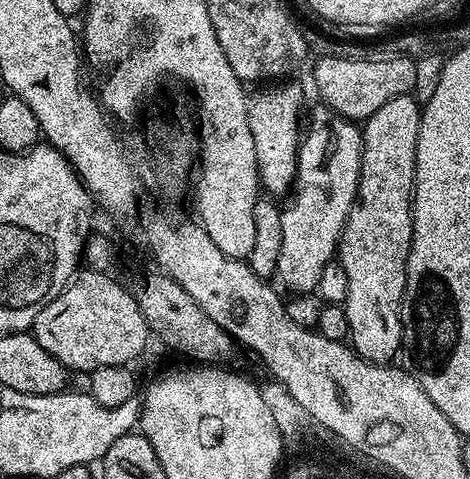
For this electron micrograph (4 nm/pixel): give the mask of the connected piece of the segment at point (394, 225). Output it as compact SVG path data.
M412 94L400 95L383 109L375 109L361 127L361 176L357 200L345 222L336 258L347 269L347 297L343 304L349 322L349 339L357 354L369 363L392 364L403 347L401 302L405 296L405 270L413 240L413 178L419 141L422 104Z

